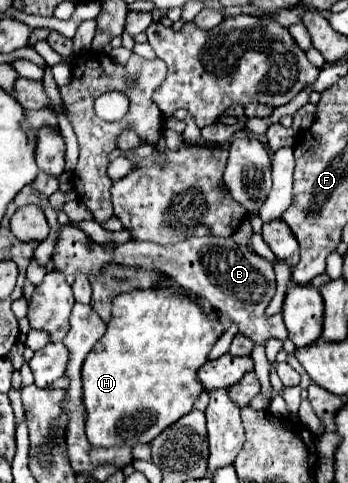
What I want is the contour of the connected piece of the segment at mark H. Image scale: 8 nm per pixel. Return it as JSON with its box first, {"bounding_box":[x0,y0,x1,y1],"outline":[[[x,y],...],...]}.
{"bounding_box":[82,287,224,447],"outline":[[[170,287],[118,295],[108,329],[82,367],[90,443],[94,447],[150,443],[168,425],[188,415],[204,391],[198,369],[208,361],[212,345],[224,331],[218,311],[204,313],[196,299],[178,295]]]}

